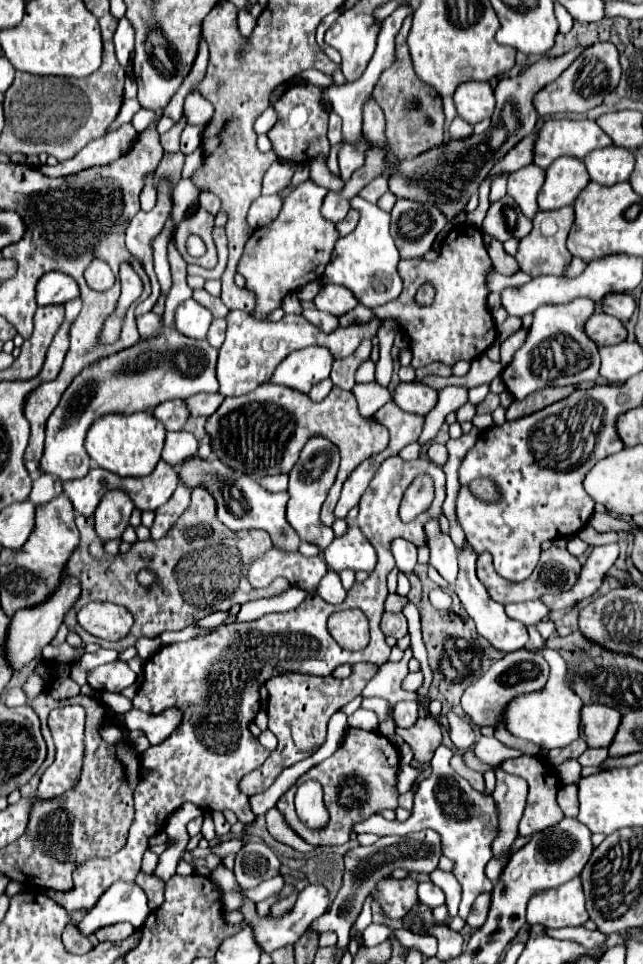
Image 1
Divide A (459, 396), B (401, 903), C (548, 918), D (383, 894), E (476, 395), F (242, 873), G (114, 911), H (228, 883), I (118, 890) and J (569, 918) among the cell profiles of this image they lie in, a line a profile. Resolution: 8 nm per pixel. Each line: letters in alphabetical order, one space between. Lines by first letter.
A
B D
C J
E
F
G I
H

